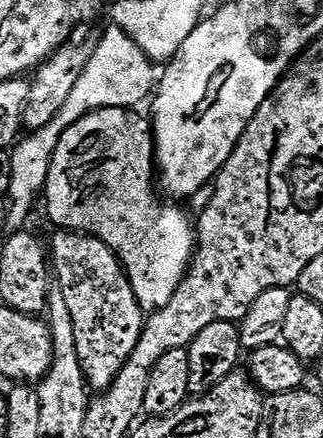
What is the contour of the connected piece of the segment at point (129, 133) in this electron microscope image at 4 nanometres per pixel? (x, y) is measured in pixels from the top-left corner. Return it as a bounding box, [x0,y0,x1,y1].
[45,109,196,312]

